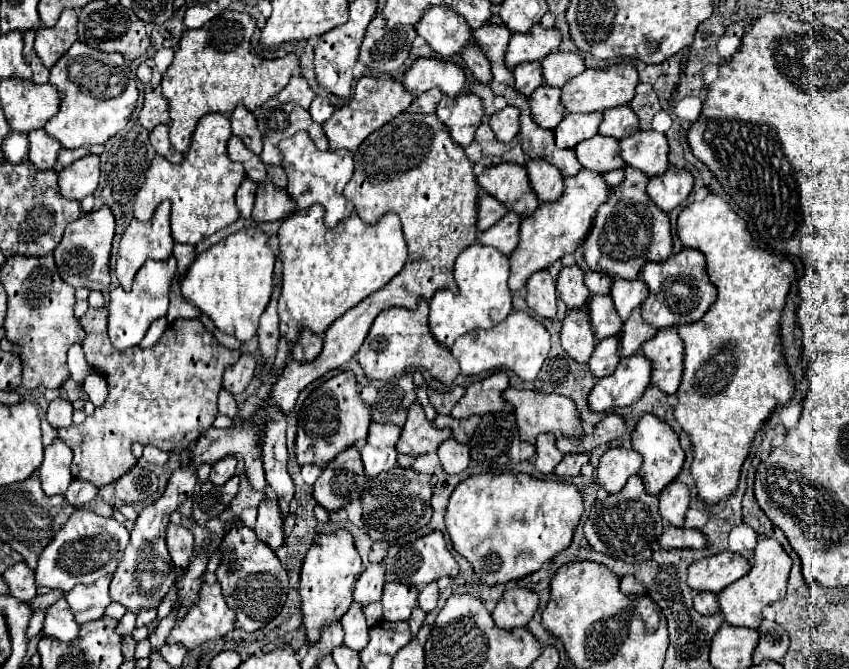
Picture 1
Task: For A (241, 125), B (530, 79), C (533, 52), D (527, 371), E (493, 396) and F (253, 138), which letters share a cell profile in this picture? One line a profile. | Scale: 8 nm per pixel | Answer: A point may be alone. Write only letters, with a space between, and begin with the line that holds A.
A F
B
C
D
E

